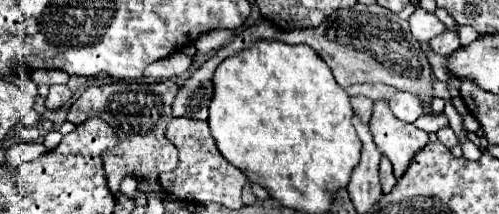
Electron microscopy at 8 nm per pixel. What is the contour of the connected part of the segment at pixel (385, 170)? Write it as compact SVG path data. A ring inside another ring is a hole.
M382 156L382 160L380 160L380 182L382 182L382 192L384 194L392 192L392 188L396 184L396 178L392 174L392 164L386 156Z

